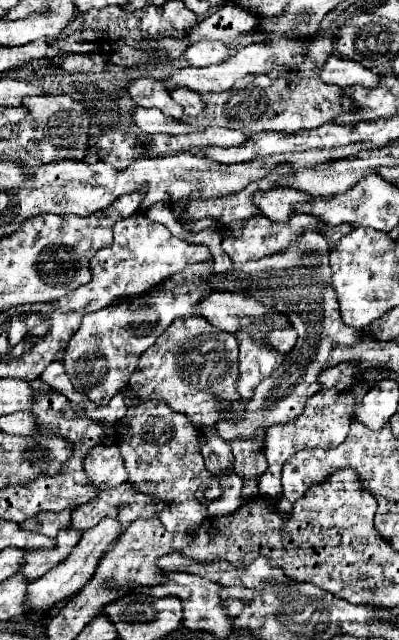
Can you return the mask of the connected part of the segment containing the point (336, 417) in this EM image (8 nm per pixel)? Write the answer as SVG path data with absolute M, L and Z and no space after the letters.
M362 379L362 381L356 381L348 391L326 389L326 391L314 393L312 397L308 397L304 411L294 421L288 421L282 425L272 425L272 429L268 429L268 437L264 441L264 455L268 461L268 469L266 469L264 477L260 477L260 481L258 481L260 495L272 497L272 499L280 497L280 493L282 493L280 471L282 471L284 463L290 459L290 455L294 455L302 449L314 449L314 447L334 449L336 445L340 445L344 441L344 437L348 435L352 415L354 415L356 407L360 405L368 387L370 387L370 381Z

